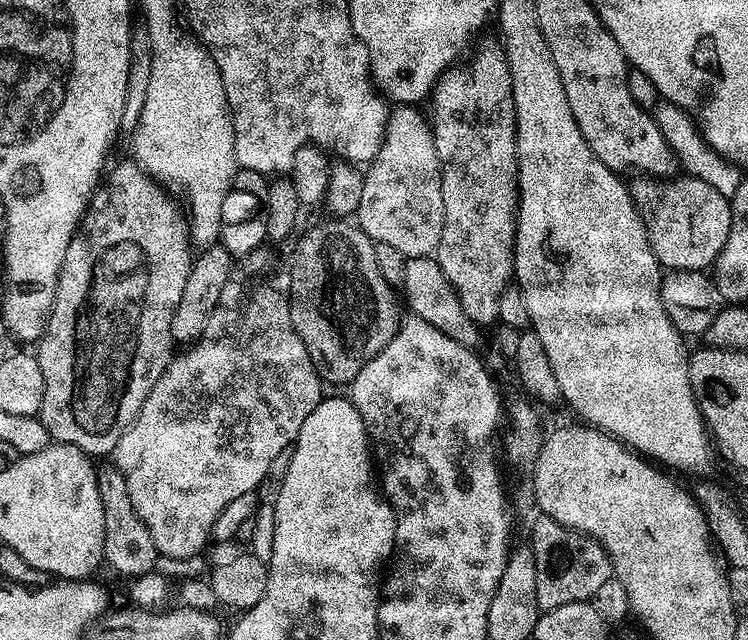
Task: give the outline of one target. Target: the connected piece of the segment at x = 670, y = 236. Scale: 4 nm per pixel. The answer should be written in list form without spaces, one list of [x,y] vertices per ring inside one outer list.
[[[680,174],[675,178],[640,179],[644,180],[631,181],[630,191],[632,199],[636,201],[636,209],[640,212],[642,222],[648,231],[650,246],[654,250],[656,259],[668,270],[699,272],[711,269],[726,246],[726,240],[730,238],[732,206],[729,197],[718,194],[714,186],[702,182],[697,176]]]

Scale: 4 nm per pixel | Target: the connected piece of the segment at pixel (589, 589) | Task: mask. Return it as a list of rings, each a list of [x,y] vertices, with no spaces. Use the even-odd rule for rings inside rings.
[[[537,515],[530,547],[536,559],[538,606],[547,610],[566,602],[591,601],[613,579],[612,563],[604,547],[593,536],[562,526],[554,518]]]

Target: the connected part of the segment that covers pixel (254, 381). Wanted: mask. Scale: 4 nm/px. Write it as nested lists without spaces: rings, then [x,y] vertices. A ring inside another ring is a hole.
[[[237,278],[229,279],[226,286],[222,286],[222,294],[218,298],[218,304],[210,314],[210,322],[203,336],[191,345],[189,352],[177,355],[162,374],[146,398],[142,410],[138,414],[135,422],[122,434],[114,453],[114,465],[124,475],[126,488],[130,494],[130,500],[134,504],[138,518],[145,523],[146,529],[150,532],[150,537],[154,540],[154,546],[159,555],[170,558],[190,558],[201,555],[204,547],[210,544],[212,527],[222,510],[234,502],[234,498],[239,498],[241,494],[256,492],[259,484],[268,476],[268,471],[272,468],[272,463],[283,457],[295,445],[298,434],[302,430],[302,422],[310,418],[310,410],[318,406],[322,399],[320,387],[322,381],[298,330],[294,330],[292,321],[292,306],[287,295],[284,296],[276,288],[263,288],[260,284],[243,284]]]

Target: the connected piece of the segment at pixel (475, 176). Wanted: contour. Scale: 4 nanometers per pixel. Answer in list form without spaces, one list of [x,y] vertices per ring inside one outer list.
[[[503,47],[480,48],[465,68],[460,67],[449,68],[433,88],[430,97],[430,123],[440,159],[444,207],[442,238],[436,247],[434,259],[442,266],[446,278],[450,278],[466,314],[470,314],[476,324],[487,326],[499,321],[500,296],[510,287],[514,276],[516,210],[520,202],[514,90]]]

